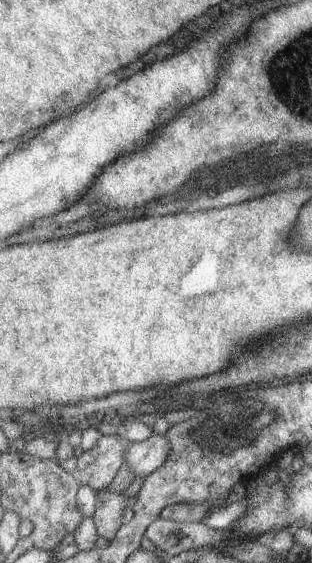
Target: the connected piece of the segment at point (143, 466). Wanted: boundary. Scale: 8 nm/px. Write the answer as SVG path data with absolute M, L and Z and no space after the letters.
M153 433L143 441L129 443L124 451L124 462L136 475L147 475L167 459L169 452L168 439Z

